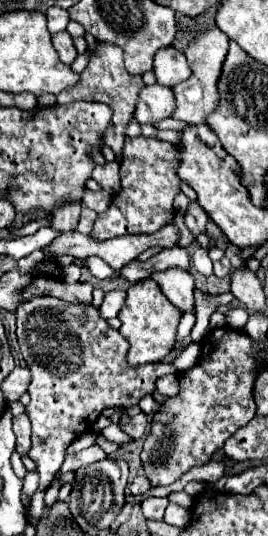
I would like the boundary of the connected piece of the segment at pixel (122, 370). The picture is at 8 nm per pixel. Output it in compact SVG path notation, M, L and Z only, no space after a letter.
M39 296L31 298L29 302L21 304L17 308L17 342L23 354L23 360L27 368L31 370L31 384L29 384L29 396L31 402L25 408L25 414L31 420L31 452L29 458L37 464L39 472L39 488L31 496L31 516L41 518L41 512L45 508L45 490L51 486L53 476L59 472L67 446L81 434L89 432L99 418L99 414L107 406L131 406L137 404L143 396L153 394L155 382L159 376L175 374L179 372L175 364L159 362L159 364L143 364L143 366L129 366L127 364L127 350L129 344L123 340L123 336L113 330L101 316L99 310L91 304L67 304L63 300L57 300L53 296Z

